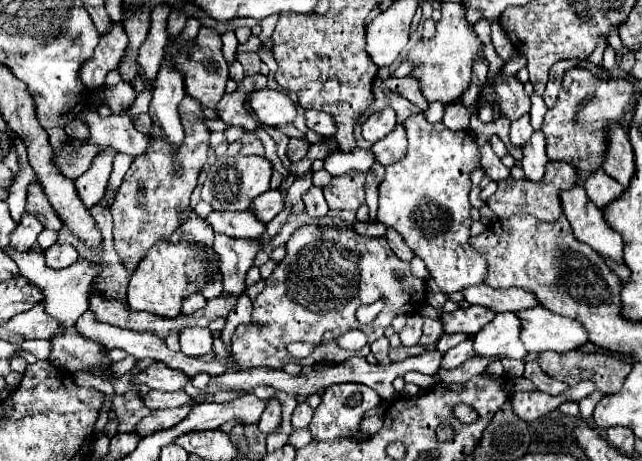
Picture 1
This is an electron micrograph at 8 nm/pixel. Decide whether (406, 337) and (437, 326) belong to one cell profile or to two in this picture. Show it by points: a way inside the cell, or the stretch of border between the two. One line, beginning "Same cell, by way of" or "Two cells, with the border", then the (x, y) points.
Two cells, with the border (419, 344), (419, 339), (421, 338), (422, 328), (424, 325), (424, 318)

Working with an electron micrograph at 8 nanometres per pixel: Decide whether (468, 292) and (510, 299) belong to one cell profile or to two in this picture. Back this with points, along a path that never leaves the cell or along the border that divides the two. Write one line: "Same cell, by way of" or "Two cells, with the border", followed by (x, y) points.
Same cell, by way of (490, 298)

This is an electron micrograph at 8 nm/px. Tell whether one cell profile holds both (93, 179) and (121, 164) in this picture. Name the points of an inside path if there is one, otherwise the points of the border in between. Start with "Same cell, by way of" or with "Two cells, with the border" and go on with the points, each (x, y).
Two cells, with the border (107, 193), (106, 188), (108, 188), (109, 177), (111, 176), (112, 164), (116, 156), (116, 153)

